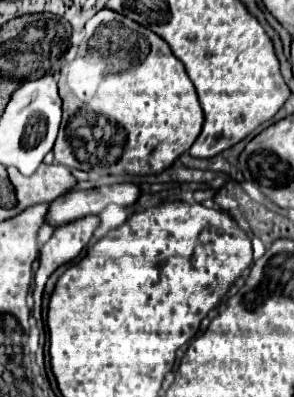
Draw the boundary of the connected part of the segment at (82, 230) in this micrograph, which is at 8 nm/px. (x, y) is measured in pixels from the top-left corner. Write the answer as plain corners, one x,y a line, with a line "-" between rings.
88,215
82,219
74,219
70,223
58,225
50,237
50,241
40,249
40,269
36,271
36,289
34,299
36,307
40,307
40,297
46,285
46,279
64,263
72,261
80,255
80,251
88,245
92,233
100,227
98,215

